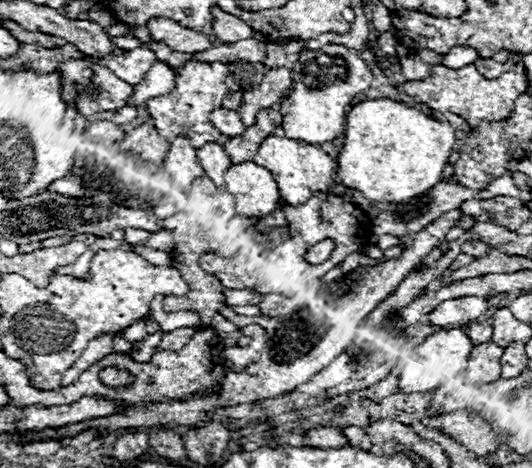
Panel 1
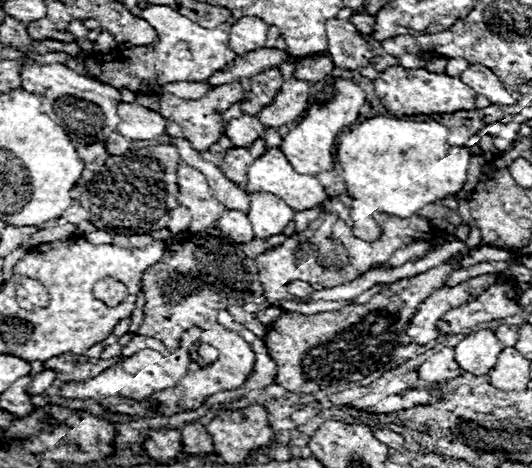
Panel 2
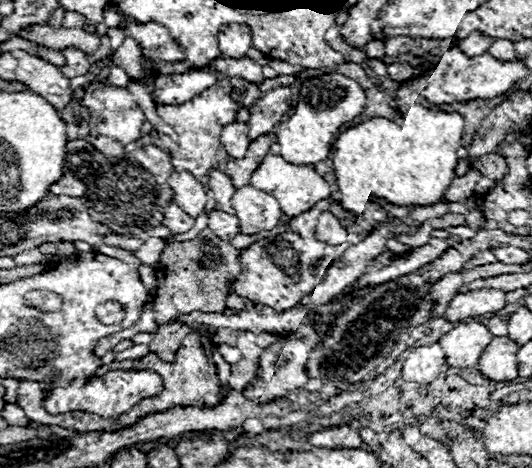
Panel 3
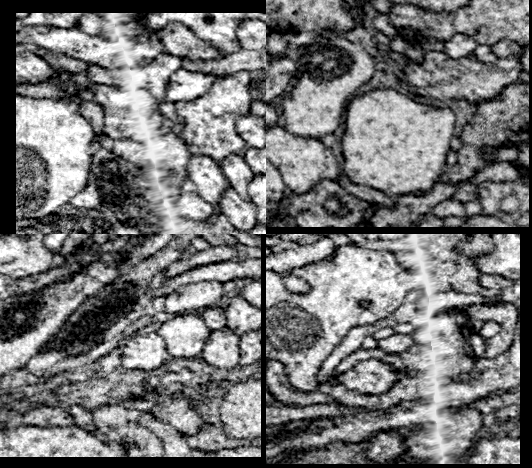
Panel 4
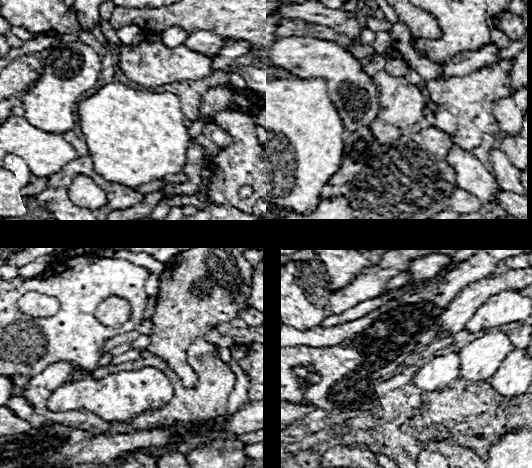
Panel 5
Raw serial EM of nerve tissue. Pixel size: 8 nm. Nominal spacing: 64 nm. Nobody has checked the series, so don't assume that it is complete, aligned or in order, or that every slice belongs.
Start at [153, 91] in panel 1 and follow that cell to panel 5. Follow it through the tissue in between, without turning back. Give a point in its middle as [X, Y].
[462, 64]

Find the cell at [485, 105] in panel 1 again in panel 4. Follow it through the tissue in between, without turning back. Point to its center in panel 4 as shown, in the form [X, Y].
[439, 77]

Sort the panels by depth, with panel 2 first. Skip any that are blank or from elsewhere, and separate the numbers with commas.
2, 5, 3, 4, 1

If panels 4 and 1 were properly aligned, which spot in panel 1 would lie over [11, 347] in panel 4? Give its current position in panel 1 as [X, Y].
[290, 369]

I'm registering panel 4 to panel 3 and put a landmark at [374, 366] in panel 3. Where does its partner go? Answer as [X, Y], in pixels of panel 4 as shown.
[94, 352]

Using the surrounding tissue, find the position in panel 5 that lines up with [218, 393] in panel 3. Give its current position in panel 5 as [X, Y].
[227, 400]

